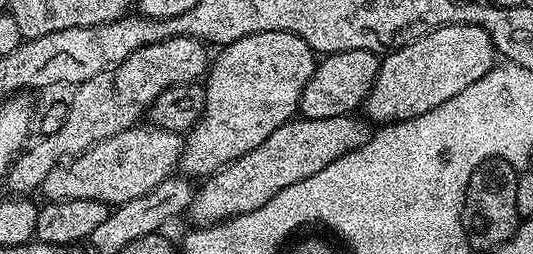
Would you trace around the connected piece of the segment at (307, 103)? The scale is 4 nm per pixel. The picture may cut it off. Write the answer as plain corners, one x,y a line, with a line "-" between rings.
346,50
345,52
333,52
325,55
317,63
314,74
308,79
302,90
302,98
298,109
299,115
303,119
309,120
310,118
334,118
335,116
346,116
355,113
357,111
356,107
359,104
361,107
367,101
370,90
378,78
380,62
381,57
370,50

